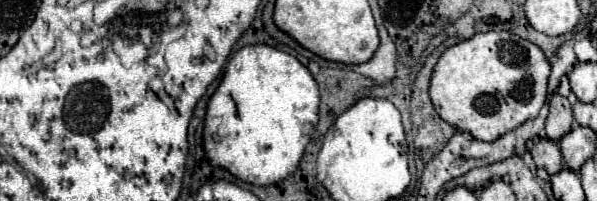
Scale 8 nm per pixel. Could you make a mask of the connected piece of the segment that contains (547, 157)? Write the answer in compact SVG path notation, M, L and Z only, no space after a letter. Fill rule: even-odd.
M549 139L531 141L527 149L533 155L535 165L545 169L549 175L555 175L563 169L563 157L561 157L559 145L555 141L549 141Z

